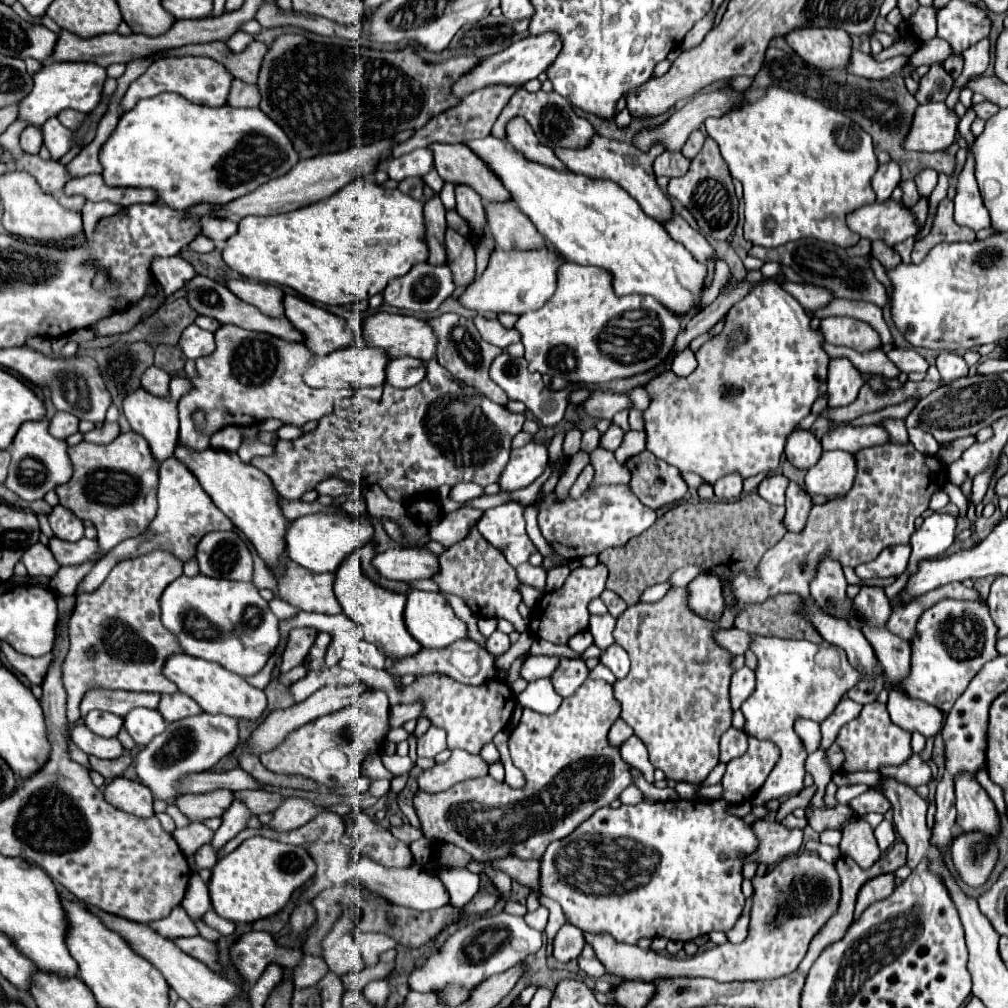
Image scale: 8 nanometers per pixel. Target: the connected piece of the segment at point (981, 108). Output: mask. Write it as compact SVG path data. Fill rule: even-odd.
M984 101L984 103L980 103L980 105L972 105L972 109L974 109L976 117L980 117L980 119L990 119L1000 107L994 105L994 103L990 103L990 101Z

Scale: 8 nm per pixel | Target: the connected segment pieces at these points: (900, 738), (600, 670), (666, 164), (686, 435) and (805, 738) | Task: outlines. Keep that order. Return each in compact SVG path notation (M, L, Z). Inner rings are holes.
M868 703L864 705L858 719L850 721L838 731L836 741L828 747L826 759L832 769L832 773L838 773L840 769L846 773L852 771L878 771L880 767L890 765L902 765L912 757L912 745L910 745L910 733L894 725L886 713L884 703Z
M596 665L596 667L590 671L590 677L592 677L592 679L604 679L604 681L610 683L610 685L616 683L616 677L614 677L604 665Z
M680 151L676 153L662 153L654 159L654 173L656 175L666 175L666 177L682 177L688 171L690 161L682 157Z
M766 281L756 285L728 311L722 333L696 351L696 361L698 367L688 377L664 371L646 385L650 395L650 405L644 411L646 449L680 471L698 473L708 483L716 483L730 473L752 477L756 473L776 471L786 437L792 433L794 425L810 413L820 387L826 383L830 359L824 351L824 335L820 329L812 329L810 317L790 293L774 281ZM736 331L742 331L746 341L730 349L730 335Z
M798 719L794 723L794 731L802 739L802 745L804 745L806 753L812 753L812 751L818 749L818 743L820 743L820 725L816 721Z

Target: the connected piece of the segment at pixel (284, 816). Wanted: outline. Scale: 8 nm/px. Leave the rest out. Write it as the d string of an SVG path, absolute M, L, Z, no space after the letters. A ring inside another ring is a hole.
M290 797L274 811L274 819L270 821L270 827L280 831L296 829L308 823L310 819L314 819L318 813L320 813L320 807L314 805L310 799Z

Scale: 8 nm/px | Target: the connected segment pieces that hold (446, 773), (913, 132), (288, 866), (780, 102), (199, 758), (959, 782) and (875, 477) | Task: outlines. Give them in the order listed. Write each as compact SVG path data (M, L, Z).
M454 749L452 757L444 765L434 765L420 773L418 789L426 793L438 793L452 787L458 781L470 777L482 777L488 773L488 763L480 755L464 753L464 749Z
M944 103L918 105L914 123L906 135L906 151L944 151L952 145L958 129L958 117Z
M250 837L236 851L222 857L212 867L208 881L214 911L234 923L252 923L278 913L300 885L316 871L314 859L304 847L286 845L268 837Z
M770 87L760 99L746 101L742 109L734 109L726 117L708 117L704 125L716 141L732 177L744 187L744 237L752 245L778 247L802 237L814 237L838 247L858 243L858 233L846 227L846 213L876 201L870 179L876 173L878 161L872 137L854 125L850 117L800 93Z
M200 713L194 717L184 717L182 721L168 723L166 731L154 737L144 749L140 749L136 757L136 773L140 781L150 787L154 799L164 799L172 803L178 797L174 783L178 777L210 769L222 757L226 757L238 745L238 719L226 715L210 715Z
M960 773L954 781L956 787L956 823L962 831L978 831L978 833L998 833L1000 815L986 795L986 791L974 781L970 773Z
M912 443L860 449L856 467L858 473L850 493L814 505L802 533L786 533L778 545L768 549L754 577L742 573L734 579L734 595L742 605L762 603L778 593L810 597L810 579L818 573L822 557L830 557L842 567L856 567L876 559L890 545L908 543L916 531L916 519L928 509L930 497L946 485L946 465L938 455L920 453Z

